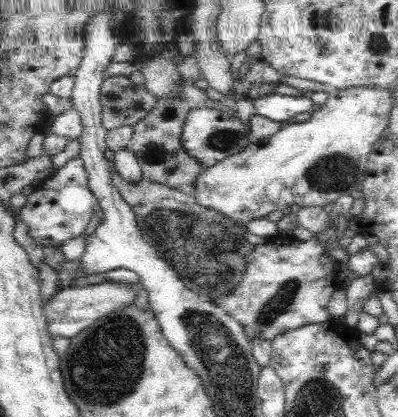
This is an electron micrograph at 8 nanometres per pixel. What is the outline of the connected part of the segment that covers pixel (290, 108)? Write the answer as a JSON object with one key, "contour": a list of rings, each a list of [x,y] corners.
{"contour":[[[270,94],[252,101],[255,114],[267,119],[287,123],[297,115],[316,108],[316,104],[306,97],[288,97],[288,95]]]}

